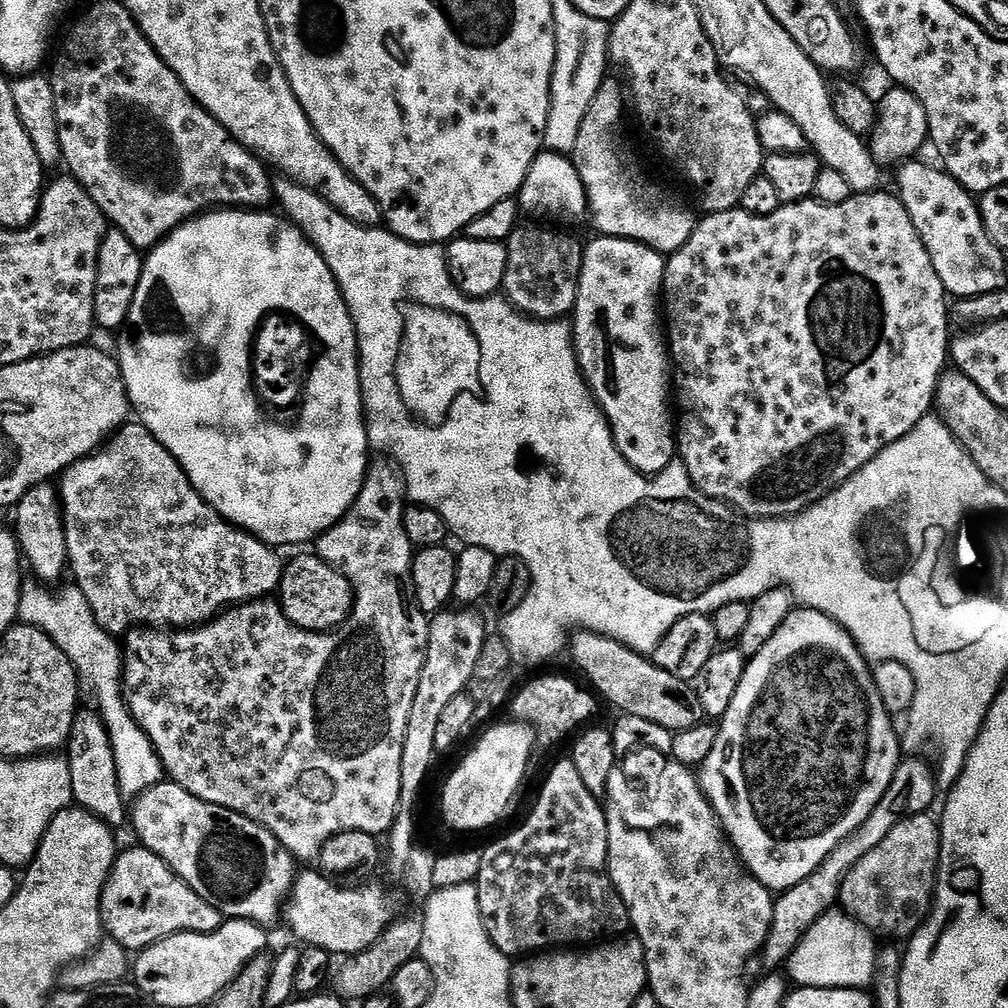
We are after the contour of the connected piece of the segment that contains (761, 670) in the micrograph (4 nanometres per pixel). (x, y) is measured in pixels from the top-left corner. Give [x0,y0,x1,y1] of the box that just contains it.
[698,607,902,894]

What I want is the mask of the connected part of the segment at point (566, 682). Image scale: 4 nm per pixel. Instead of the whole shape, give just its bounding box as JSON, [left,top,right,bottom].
[510,676,597,749]

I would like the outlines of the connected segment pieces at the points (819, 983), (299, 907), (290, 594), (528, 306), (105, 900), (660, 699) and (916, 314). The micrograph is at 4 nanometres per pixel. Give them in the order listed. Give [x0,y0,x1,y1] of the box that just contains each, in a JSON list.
[[786,910,876,989],[286,870,390,958],[278,555,354,632],[503,226,585,320],[100,846,222,950],[570,630,705,734],[662,190,950,520]]

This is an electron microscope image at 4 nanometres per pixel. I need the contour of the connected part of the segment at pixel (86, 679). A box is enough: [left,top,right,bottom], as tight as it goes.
[16,578,165,798]

